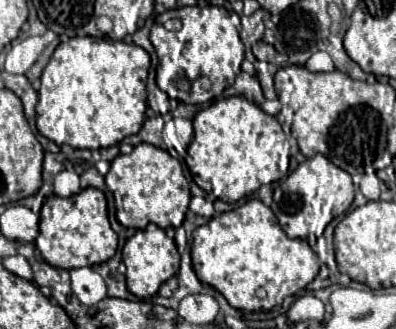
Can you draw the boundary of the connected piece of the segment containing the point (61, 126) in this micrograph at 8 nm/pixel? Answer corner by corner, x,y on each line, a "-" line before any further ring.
73,37
67,43
61,43
51,61
43,69
41,89
38,90
37,130
43,137
51,139
57,145
71,145
75,149
103,149
121,143
125,137
139,133
145,109
147,109
147,91
145,81
149,73
149,55
143,47
123,41
107,41
93,37

